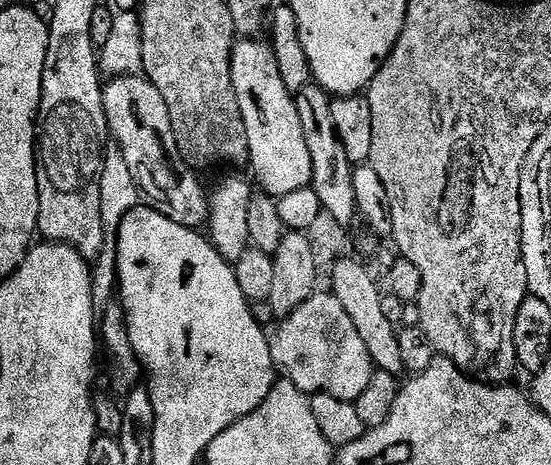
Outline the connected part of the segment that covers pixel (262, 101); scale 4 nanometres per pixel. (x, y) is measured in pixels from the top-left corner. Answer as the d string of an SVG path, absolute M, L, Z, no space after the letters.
M240 38L232 46L232 65L230 74L234 82L234 90L238 94L238 106L242 110L242 118L246 126L248 139L248 158L250 169L256 175L255 183L267 195L279 198L294 190L309 187L312 182L312 167L310 166L310 149L306 146L306 138L302 135L302 121L298 119L298 110L294 94L282 82L281 71L275 62L275 54L271 43L260 38Z

